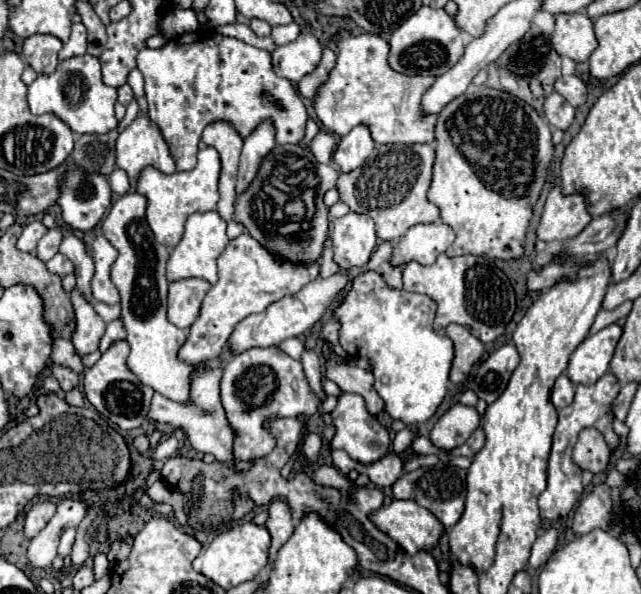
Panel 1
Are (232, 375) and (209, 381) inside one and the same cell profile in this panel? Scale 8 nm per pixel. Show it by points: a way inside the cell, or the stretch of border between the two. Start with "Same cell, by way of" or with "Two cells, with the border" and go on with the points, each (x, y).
Two cells, with the border (223, 366), (220, 381), (220, 399), (226, 412), (228, 425), (234, 431), (233, 454), (235, 457)

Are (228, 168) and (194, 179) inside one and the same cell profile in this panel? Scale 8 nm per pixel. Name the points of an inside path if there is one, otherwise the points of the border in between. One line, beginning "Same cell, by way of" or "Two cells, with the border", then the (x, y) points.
Two cells, with the border (207, 147), (215, 148), (219, 153), (221, 161), (218, 181), (220, 200), (216, 210)

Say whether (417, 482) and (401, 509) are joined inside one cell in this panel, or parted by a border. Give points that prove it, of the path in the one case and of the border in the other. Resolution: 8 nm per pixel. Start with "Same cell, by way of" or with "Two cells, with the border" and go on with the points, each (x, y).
Two cells, with the border (393, 499), (414, 500), (423, 508), (427, 508), (427, 510), (430, 510), (441, 521), (441, 524), (443, 524), (443, 526), (446, 529)

